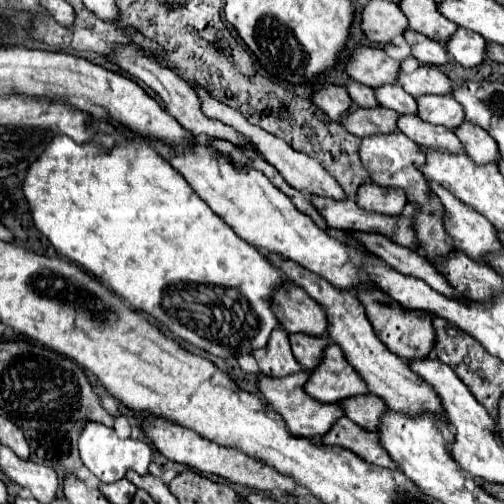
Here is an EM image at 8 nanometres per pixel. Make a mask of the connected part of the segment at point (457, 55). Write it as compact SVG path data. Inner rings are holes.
M459 28L455 36L451 36L445 48L453 56L453 60L459 62L463 68L475 68L475 66L481 66L485 60L487 40L483 40L483 36L471 30Z

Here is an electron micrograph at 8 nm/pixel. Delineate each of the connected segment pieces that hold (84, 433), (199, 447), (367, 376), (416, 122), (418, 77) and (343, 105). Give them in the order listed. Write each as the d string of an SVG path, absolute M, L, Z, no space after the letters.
M87 422L85 428L81 430L79 454L81 454L83 464L105 484L125 478L125 472L129 472L129 470L135 470L137 474L145 476L145 474L149 474L149 464L153 460L153 452L147 442L133 440L133 438L121 440L121 438L117 438L113 428L107 428L105 424L99 424L99 422Z
M155 418L153 426L151 428L143 428L143 430L145 430L149 442L153 442L155 448L165 458L181 462L181 464L187 464L187 466L193 466L199 472L211 472L211 474L223 476L223 478L227 478L231 482L245 484L245 486L259 488L259 490L275 490L277 488L277 490L283 490L283 492L291 494L293 488L295 488L295 480L275 472L273 468L267 468L267 466L259 464L259 460L251 460L249 456L243 456L243 452L235 452L233 448L223 448L223 446L199 436L197 432L191 432L191 430L181 428L177 424L171 424L167 420Z
M263 252L263 256L267 260L271 260L271 264L287 278L291 280L295 286L303 288L311 298L315 298L325 314L327 314L327 336L329 340L333 340L337 346L343 348L345 360L355 368L355 372L365 380L367 388L371 394L379 396L381 400L385 400L385 404L391 410L405 410L409 414L421 412L423 408L431 408L431 412L441 412L443 408L439 408L439 400L435 400L435 392L431 392L431 388L427 388L423 384L423 380L419 380L419 376L413 376L413 372L407 368L407 362L399 356L395 356L373 332L371 322L365 316L363 306L359 304L359 300L341 288L335 288L333 284L329 284L325 278L321 280L317 274L305 270L301 264L291 262L275 252Z
M401 116L397 128L399 128L399 132L409 136L419 146L443 150L449 154L463 154L465 152L463 142L455 136L453 130L447 130L447 128L435 126L435 124L427 124L419 116Z
M419 66L413 74L403 72L403 76L399 76L399 84L413 98L419 98L423 94L449 96L453 92L453 82L435 66Z
M333 84L321 86L313 94L313 102L335 122L341 122L339 118L343 118L351 110L351 106L353 106L347 90L339 88L339 86L333 86Z

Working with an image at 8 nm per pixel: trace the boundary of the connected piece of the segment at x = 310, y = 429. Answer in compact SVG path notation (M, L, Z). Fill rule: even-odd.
M299 370L299 372L283 376L283 378L271 378L263 372L257 372L255 378L257 378L257 386L259 386L263 398L267 400L267 404L285 420L289 432L295 436L305 436L305 438L321 436L323 432L327 432L327 428L331 428L331 424L339 416L343 416L339 404L323 404L305 394L303 384L307 382L307 370Z

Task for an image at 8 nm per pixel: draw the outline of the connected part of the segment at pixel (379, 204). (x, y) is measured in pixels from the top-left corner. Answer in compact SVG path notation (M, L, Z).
M367 182L357 192L357 204L363 210L389 214L389 216L401 216L403 208L407 204L407 198L401 190L381 188L373 182Z

